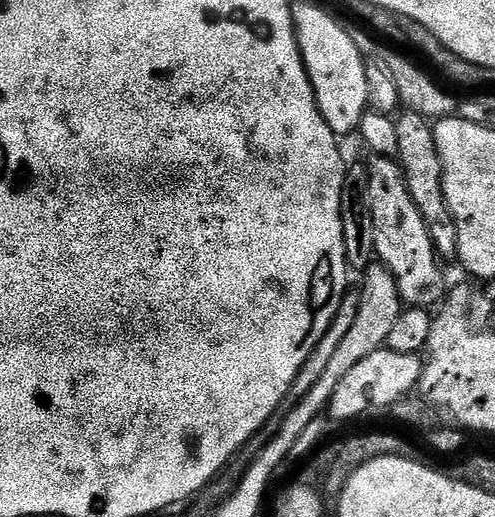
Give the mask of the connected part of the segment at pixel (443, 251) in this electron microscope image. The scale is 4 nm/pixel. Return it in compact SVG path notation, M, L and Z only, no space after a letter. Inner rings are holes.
M407 111L403 118L395 121L397 127L397 147L399 166L403 169L405 183L409 187L409 195L413 195L413 203L417 203L417 211L421 211L421 219L429 227L429 239L433 239L433 247L444 262L454 262L459 256L457 247L457 227L449 207L445 203L443 176L439 170L439 156L432 122L426 117Z

